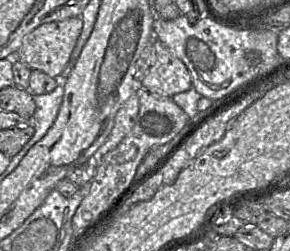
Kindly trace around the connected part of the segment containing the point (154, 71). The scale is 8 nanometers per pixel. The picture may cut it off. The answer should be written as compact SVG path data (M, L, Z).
M154 39L156 60L140 86L156 96L172 98L192 88L186 65L161 41Z

